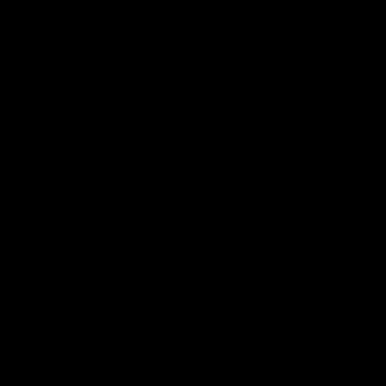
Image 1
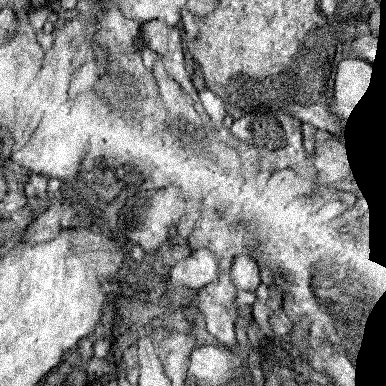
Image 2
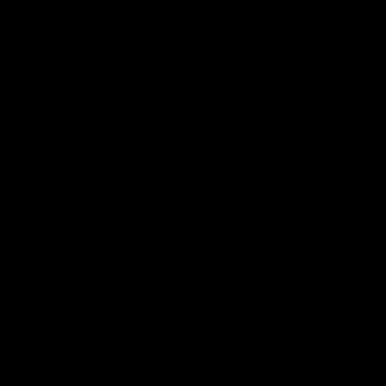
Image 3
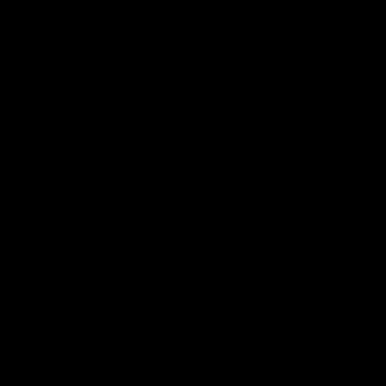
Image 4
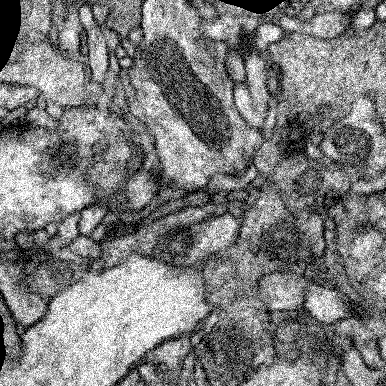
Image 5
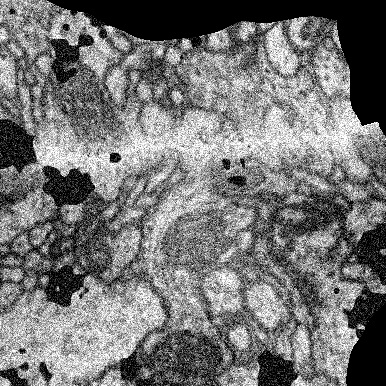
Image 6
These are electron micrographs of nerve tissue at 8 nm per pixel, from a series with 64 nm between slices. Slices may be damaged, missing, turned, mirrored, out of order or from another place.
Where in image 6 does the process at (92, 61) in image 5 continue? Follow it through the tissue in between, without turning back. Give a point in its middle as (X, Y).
(2, 64)

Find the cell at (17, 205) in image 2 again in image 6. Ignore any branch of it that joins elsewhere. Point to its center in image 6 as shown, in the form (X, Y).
(21, 246)

